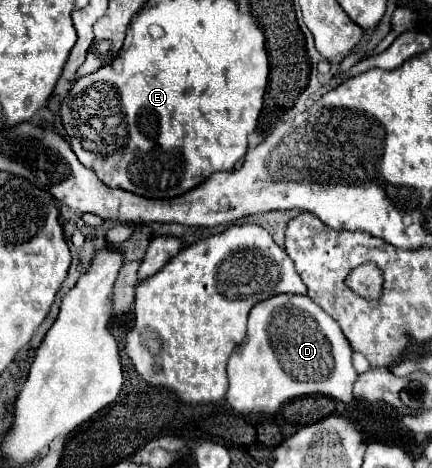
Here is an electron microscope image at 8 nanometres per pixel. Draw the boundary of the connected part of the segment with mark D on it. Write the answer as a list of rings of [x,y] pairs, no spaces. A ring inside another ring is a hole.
[[[273,295],[271,299],[257,303],[249,311],[247,335],[243,343],[231,353],[227,363],[227,399],[237,413],[275,413],[285,401],[309,393],[325,393],[343,403],[351,403],[351,389],[357,377],[351,365],[351,353],[353,351],[349,347],[349,341],[345,339],[337,321],[331,315],[327,315],[317,303],[313,303],[307,295]]]

